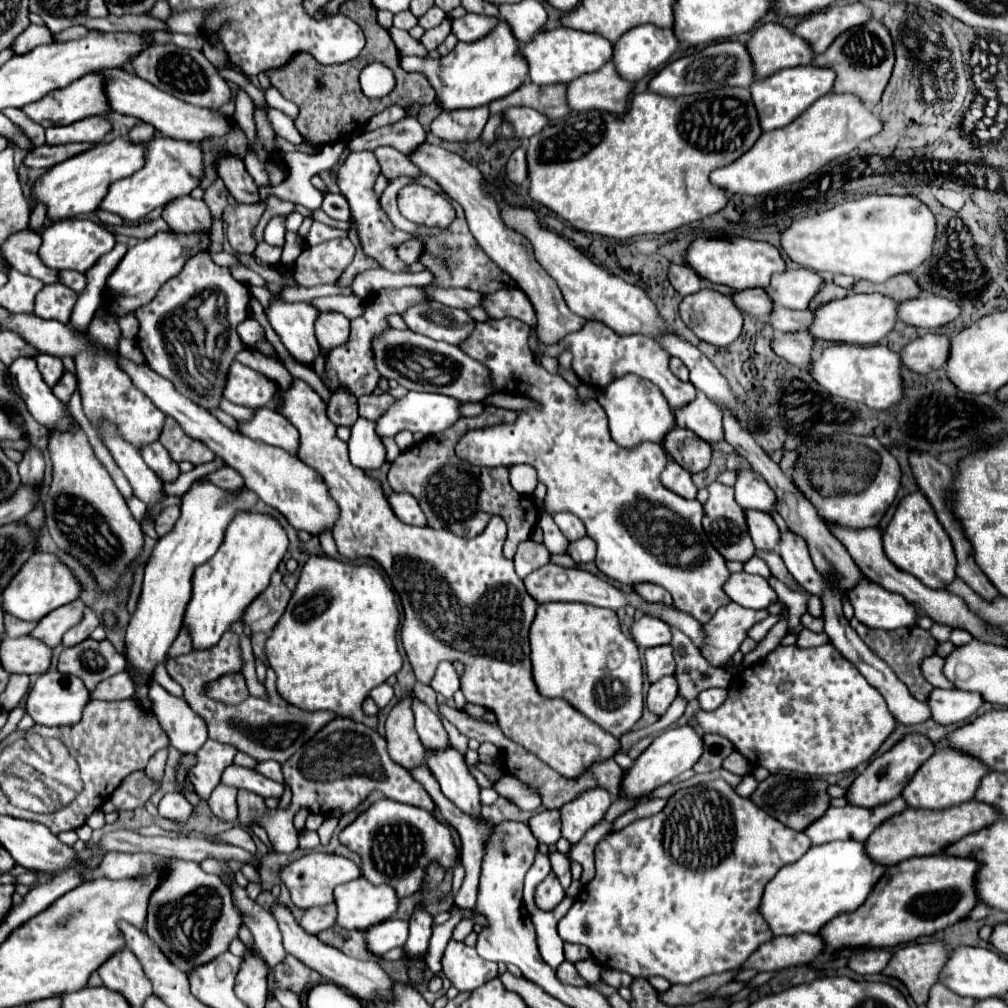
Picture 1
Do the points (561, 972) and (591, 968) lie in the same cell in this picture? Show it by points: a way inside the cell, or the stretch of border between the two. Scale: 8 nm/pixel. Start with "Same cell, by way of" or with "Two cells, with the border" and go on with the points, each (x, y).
Two cells, with the border (574, 964), (576, 971), (578, 972), (578, 975), (584, 978), (584, 981), (586, 981), (587, 985)

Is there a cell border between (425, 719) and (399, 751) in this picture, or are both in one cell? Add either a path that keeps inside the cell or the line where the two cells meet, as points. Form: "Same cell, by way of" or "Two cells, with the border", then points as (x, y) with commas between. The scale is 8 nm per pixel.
Two cells, with the border (415, 697), (413, 698), (412, 707), (412, 709), (414, 710), (415, 728), (418, 732), (421, 744), (424, 746), (425, 752), (427, 752)

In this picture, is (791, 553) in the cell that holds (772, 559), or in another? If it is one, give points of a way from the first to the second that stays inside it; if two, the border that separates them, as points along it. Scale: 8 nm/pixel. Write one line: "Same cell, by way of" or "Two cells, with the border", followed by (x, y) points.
Two cells, with the border (776, 551), (779, 552), (779, 556), (784, 560), (788, 571), (792, 573), (800, 585), (804, 586), (806, 591), (809, 591), (809, 594)

